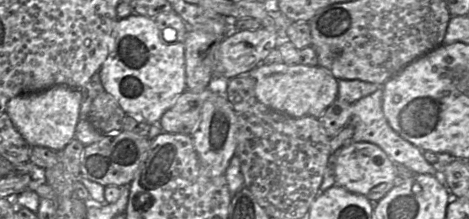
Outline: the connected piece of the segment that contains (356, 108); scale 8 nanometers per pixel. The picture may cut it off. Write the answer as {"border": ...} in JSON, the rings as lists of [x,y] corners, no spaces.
{"border":[[[379,89],[351,104],[350,124],[354,128],[351,142],[369,142],[380,147],[395,163],[411,169],[416,174],[438,176],[434,165],[428,163],[422,155],[423,150],[398,135],[388,124],[382,109],[383,91]]]}

